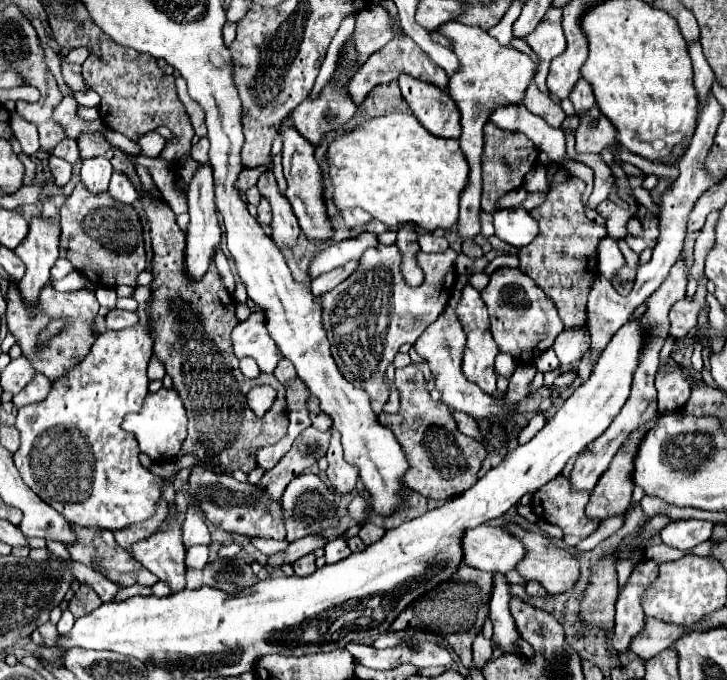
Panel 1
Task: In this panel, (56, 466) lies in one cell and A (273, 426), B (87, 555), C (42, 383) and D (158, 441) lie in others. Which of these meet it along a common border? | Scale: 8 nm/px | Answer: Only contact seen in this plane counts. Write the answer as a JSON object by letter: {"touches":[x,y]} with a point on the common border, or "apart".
{"A":{"touches":[151,338]},"B":{"touches":[93,526]},"C":{"touches":[39,401]},"D":{"touches":[130,432]}}

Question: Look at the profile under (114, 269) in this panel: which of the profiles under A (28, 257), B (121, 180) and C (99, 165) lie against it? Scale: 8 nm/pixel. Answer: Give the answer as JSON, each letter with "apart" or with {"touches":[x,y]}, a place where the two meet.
{"A":{"touches":[59,239]},"B":{"touches":[116,200]},"C":{"touches":[91,192]}}

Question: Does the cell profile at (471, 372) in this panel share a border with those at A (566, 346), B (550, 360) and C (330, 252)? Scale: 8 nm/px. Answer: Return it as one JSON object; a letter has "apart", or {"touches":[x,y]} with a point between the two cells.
{"A":"apart","B":"apart","C":"apart"}

